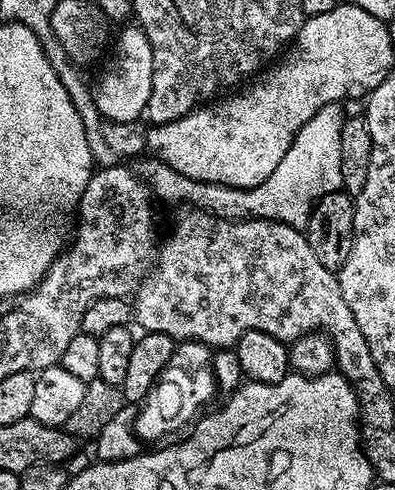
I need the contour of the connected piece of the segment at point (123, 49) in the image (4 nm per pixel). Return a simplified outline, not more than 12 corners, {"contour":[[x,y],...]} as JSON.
{"contour":[[139,26],[114,41],[115,57],[94,85],[104,121],[146,113],[157,79]]}

